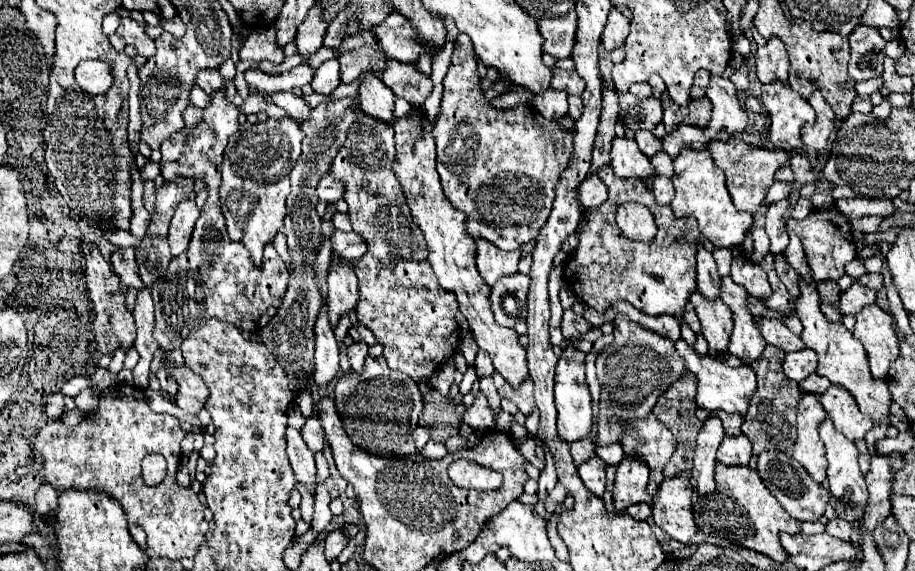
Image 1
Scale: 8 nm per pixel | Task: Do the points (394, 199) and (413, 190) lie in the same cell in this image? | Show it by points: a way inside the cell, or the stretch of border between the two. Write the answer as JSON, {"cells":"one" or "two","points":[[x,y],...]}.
{"cells":"two","points":[[395,139],[396,155],[392,168],[404,191],[406,204],[410,209],[412,220],[423,232],[427,244]]}

